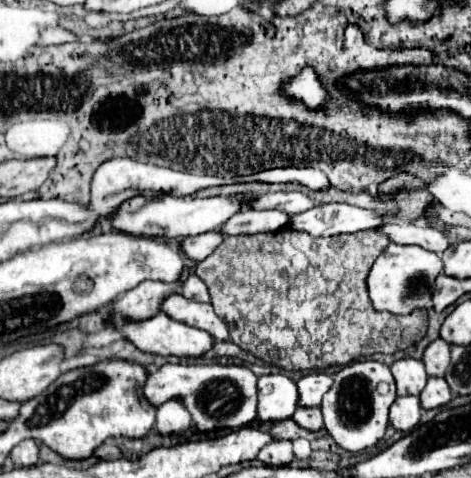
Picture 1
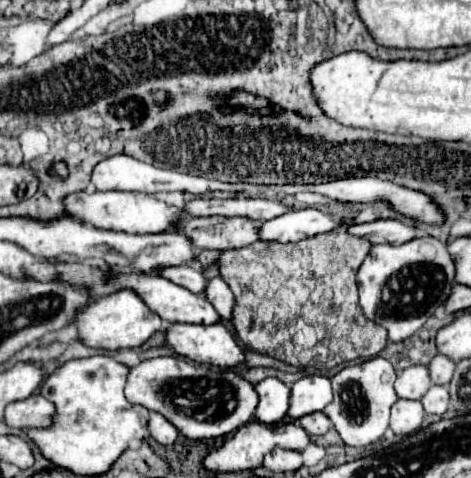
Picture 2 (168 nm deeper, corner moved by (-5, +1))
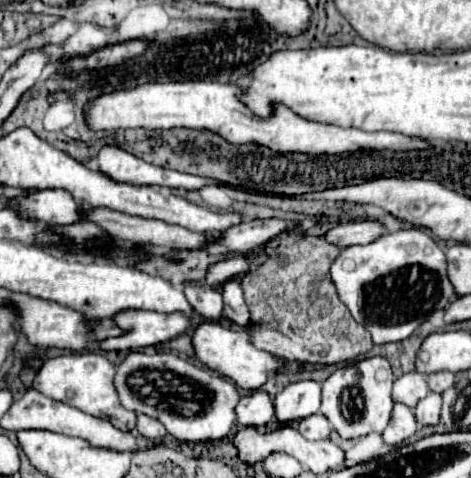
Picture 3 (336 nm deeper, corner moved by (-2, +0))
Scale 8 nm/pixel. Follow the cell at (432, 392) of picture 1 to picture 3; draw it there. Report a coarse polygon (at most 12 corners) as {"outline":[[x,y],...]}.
{"outline":[[433,391],[415,407],[421,425],[437,425],[441,395]]}

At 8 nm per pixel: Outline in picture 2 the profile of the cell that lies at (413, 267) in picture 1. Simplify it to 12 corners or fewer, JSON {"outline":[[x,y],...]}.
{"outline":[[432,236],[372,246],[356,280],[390,342],[446,302],[454,262]]}

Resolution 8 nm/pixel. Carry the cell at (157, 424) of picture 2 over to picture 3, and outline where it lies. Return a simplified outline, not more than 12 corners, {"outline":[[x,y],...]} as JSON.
{"outline":[[137,415],[137,431],[163,439],[165,427],[149,415]]}

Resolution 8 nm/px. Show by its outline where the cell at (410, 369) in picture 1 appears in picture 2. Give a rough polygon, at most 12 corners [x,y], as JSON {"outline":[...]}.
{"outline":[[422,364],[404,368],[394,384],[398,398],[420,400],[432,378]]}

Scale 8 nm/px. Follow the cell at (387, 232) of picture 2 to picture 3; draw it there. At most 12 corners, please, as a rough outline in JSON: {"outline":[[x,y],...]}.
{"outline":[[377,221],[339,223],[323,235],[337,247],[371,243],[385,229]]}

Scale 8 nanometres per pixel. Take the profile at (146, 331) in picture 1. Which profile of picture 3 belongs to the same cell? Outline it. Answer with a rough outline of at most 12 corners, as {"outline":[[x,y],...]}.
{"outline":[[203,321],[193,347],[203,365],[245,391],[261,389],[283,359],[247,331]]}

